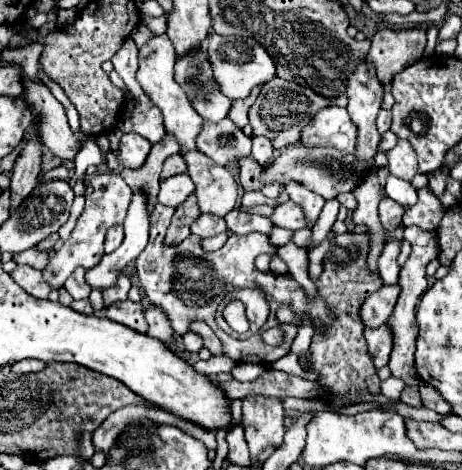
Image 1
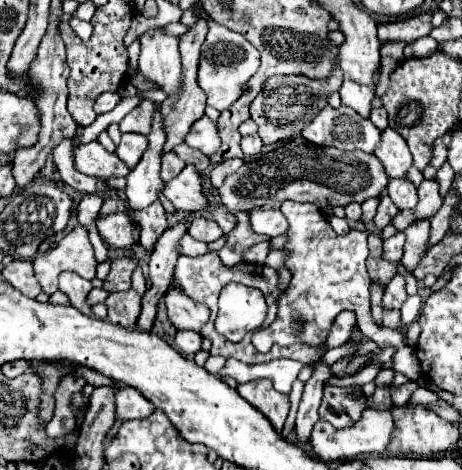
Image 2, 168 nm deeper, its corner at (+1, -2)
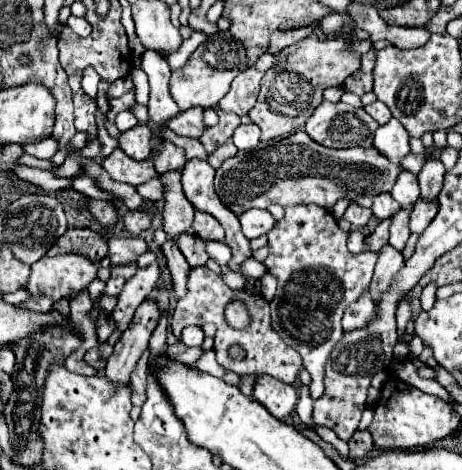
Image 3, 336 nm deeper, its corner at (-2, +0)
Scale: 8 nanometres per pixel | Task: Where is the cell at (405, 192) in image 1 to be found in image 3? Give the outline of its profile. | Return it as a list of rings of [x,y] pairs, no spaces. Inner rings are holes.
[[[402,170],[402,174],[396,178],[396,184],[394,184],[394,188],[392,188],[390,194],[392,194],[392,198],[394,198],[404,210],[410,210],[410,208],[416,204],[418,196],[420,196],[416,176],[414,176],[412,172]]]

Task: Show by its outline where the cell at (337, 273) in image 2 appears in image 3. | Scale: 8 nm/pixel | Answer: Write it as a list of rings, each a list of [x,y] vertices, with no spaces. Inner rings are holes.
[[[292,206],[286,208],[284,218],[268,232],[270,256],[264,266],[278,278],[278,290],[272,308],[272,328],[280,338],[300,352],[304,368],[310,372],[310,398],[322,396],[322,374],[330,360],[330,350],[342,338],[342,314],[356,302],[370,286],[372,270],[376,266],[376,252],[352,254],[346,248],[350,232],[344,232],[334,216],[320,206]]]

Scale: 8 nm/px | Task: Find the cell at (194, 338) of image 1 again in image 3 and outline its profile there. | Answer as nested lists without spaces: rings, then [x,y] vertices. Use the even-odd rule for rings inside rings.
[[[188,326],[182,330],[182,338],[180,338],[186,346],[200,346],[204,340],[204,332],[198,326]]]

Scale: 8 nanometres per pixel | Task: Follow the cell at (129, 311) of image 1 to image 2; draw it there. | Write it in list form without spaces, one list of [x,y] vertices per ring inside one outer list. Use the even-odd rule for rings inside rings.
[[[131,288],[125,292],[113,292],[105,300],[109,308],[109,322],[123,328],[135,328],[135,320],[141,312],[141,296]]]

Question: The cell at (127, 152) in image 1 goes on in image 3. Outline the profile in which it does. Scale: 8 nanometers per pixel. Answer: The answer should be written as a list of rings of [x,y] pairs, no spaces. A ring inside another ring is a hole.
[[[138,124],[132,130],[126,130],[118,138],[118,146],[134,160],[146,160],[152,152],[150,148],[150,130],[146,124]]]

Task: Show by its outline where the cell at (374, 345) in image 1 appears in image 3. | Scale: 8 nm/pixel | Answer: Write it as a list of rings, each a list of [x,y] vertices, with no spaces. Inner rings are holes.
[[[386,244],[380,250],[380,258],[376,262],[374,278],[372,278],[372,284],[370,284],[370,296],[372,296],[376,306],[378,306],[378,298],[382,298],[382,294],[390,288],[394,274],[398,274],[398,270],[402,270],[402,266],[404,266],[402,252],[394,250],[390,244]]]

